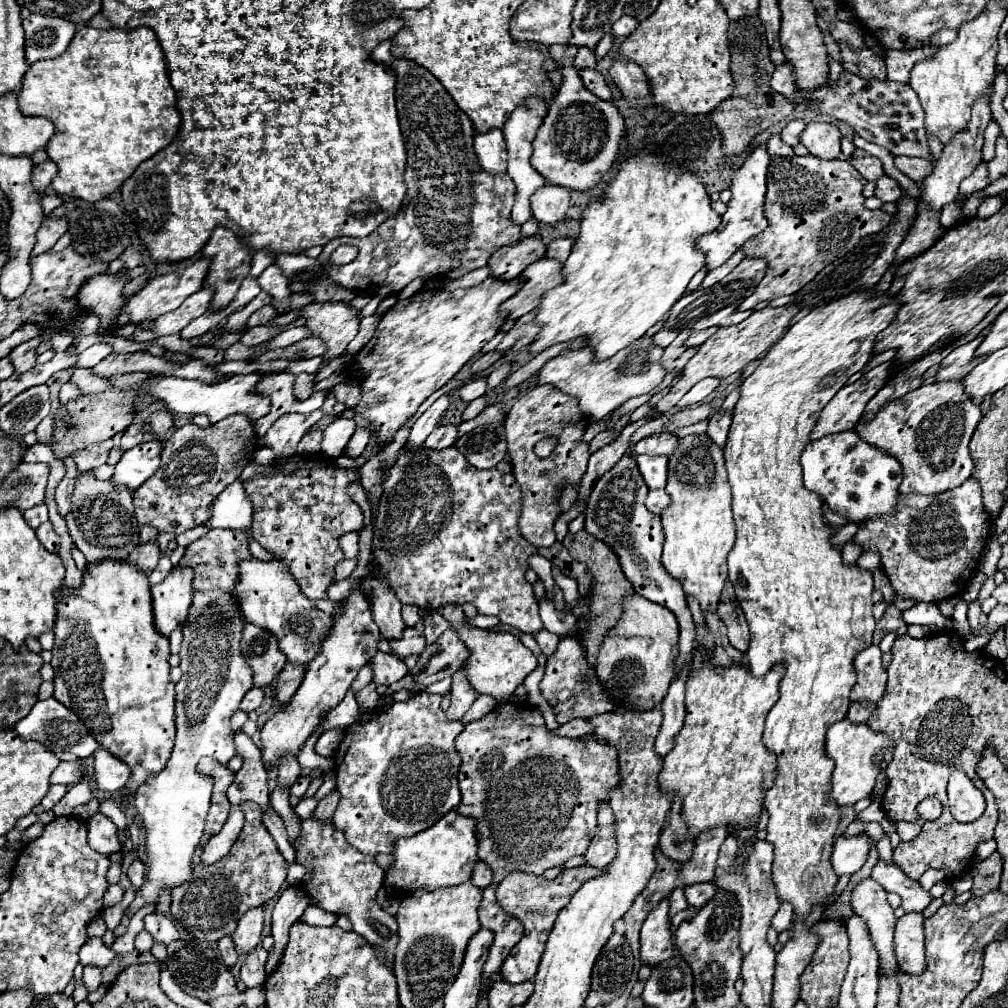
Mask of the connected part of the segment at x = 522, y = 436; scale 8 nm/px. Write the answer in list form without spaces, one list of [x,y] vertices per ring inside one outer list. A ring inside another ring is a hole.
[[[537,385],[525,395],[517,399],[511,411],[505,415],[505,429],[507,429],[507,453],[511,455],[513,477],[521,487],[521,517],[519,517],[519,531],[531,545],[551,547],[555,543],[553,523],[559,517],[559,505],[555,499],[555,489],[561,483],[579,483],[583,473],[587,471],[589,461],[589,445],[581,443],[585,433],[587,419],[579,409],[575,397],[561,393],[551,385]],[[547,435],[557,435],[559,445],[553,453],[545,459],[535,459],[533,447]]]

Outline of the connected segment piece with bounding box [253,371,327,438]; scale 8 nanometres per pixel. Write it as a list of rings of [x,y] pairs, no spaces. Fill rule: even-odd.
[[[289,371],[265,373],[257,383],[257,391],[271,397],[271,409],[265,417],[259,417],[253,423],[257,437],[262,438],[267,429],[287,413],[311,413],[321,409],[327,399],[325,391],[315,391],[309,399],[299,401],[293,395],[293,375]]]

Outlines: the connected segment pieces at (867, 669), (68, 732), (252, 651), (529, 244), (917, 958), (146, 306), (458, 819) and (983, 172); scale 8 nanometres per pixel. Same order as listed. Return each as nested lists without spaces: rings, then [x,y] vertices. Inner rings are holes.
[[[877,645],[863,649],[855,657],[855,671],[857,683],[851,689],[851,703],[855,701],[877,703],[883,697],[887,685],[887,673],[881,665],[881,651]]]
[[[45,699],[45,701],[37,701],[33,705],[33,709],[29,711],[27,717],[23,717],[21,721],[15,723],[13,731],[29,741],[39,741],[41,745],[45,745],[49,751],[53,753],[61,753],[61,751],[71,751],[75,753],[79,759],[85,759],[85,757],[91,757],[97,749],[99,749],[99,743],[89,735],[89,731],[85,729],[85,725],[79,721],[79,717],[75,713],[71,713],[65,705],[61,705],[57,699]]]
[[[245,623],[243,627],[241,653],[251,665],[255,687],[271,685],[287,661],[277,647],[277,639],[251,623]]]
[[[539,235],[519,239],[515,245],[503,247],[491,255],[489,259],[491,277],[499,281],[511,281],[519,277],[529,265],[539,261],[543,255],[545,255],[545,245]]]
[[[905,913],[895,925],[895,955],[905,973],[921,973],[925,967],[923,915]]]
[[[199,259],[197,263],[193,265],[187,265],[187,267],[181,267],[169,275],[163,275],[163,277],[157,277],[157,279],[151,279],[139,293],[135,293],[131,299],[127,299],[127,303],[123,303],[121,311],[129,315],[129,321],[133,325],[139,325],[143,321],[155,321],[157,317],[161,317],[163,313],[169,313],[173,309],[177,309],[189,295],[193,295],[195,291],[201,289],[203,285],[203,279],[207,275],[207,259]]]
[[[451,811],[441,817],[439,823],[431,825],[431,829],[425,829],[415,837],[401,837],[395,841],[393,865],[385,869],[383,885],[393,895],[409,895],[417,889],[435,891],[439,887],[461,885],[469,881],[473,861],[477,861],[475,821],[461,817],[457,811]]]
[[[981,163],[981,165],[973,171],[973,175],[969,175],[967,179],[961,181],[961,191],[959,191],[959,193],[971,195],[971,193],[975,193],[975,191],[979,191],[979,189],[985,189],[987,185],[989,185],[989,179],[987,179],[987,165]]]

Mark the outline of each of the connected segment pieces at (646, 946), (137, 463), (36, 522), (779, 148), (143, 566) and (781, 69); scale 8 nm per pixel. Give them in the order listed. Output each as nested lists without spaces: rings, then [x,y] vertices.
[[[663,899],[645,919],[641,927],[641,961],[647,963],[651,969],[661,961],[673,957],[675,947],[671,939],[671,927],[667,921],[669,903]]]
[[[159,439],[139,443],[137,447],[125,451],[123,457],[119,459],[119,463],[115,465],[111,481],[135,491],[159,469],[161,451],[163,451],[163,447],[161,447]]]
[[[43,503],[43,505],[39,505],[39,507],[31,507],[31,509],[27,509],[25,513],[23,513],[23,517],[25,517],[25,521],[29,523],[29,527],[33,527],[33,529],[37,529],[41,523],[45,523],[49,517],[47,517],[47,505]]]
[[[771,135],[771,137],[769,137],[769,141],[767,141],[767,151],[769,151],[769,155],[779,155],[779,157],[791,157],[791,155],[793,155],[793,149],[787,147],[787,145],[779,139],[779,135]]]
[[[157,541],[151,543],[139,543],[139,547],[131,553],[131,557],[127,557],[127,563],[141,569],[145,575],[149,575],[155,565],[159,561],[159,547]]]
[[[785,61],[783,65],[777,65],[777,69],[775,69],[775,73],[773,73],[773,77],[771,77],[771,87],[777,91],[777,93],[781,93],[781,95],[785,95],[787,99],[793,99],[793,95],[795,95],[795,77],[793,77],[793,69],[791,69],[791,63],[789,61]]]

